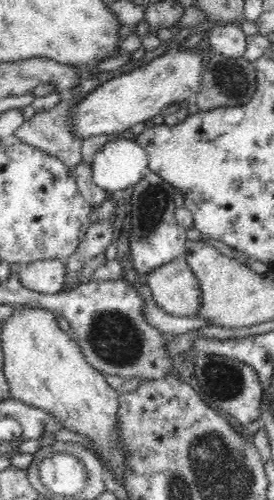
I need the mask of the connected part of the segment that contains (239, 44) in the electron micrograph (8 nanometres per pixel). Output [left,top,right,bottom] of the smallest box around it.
[205,23,247,58]

